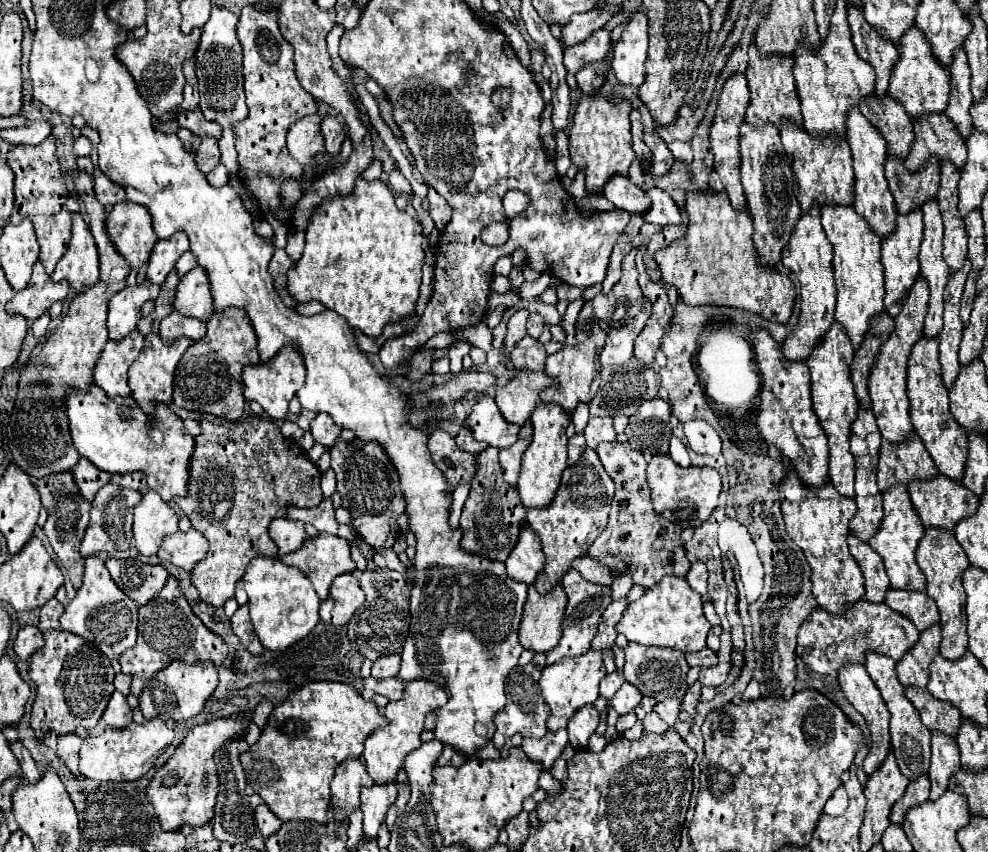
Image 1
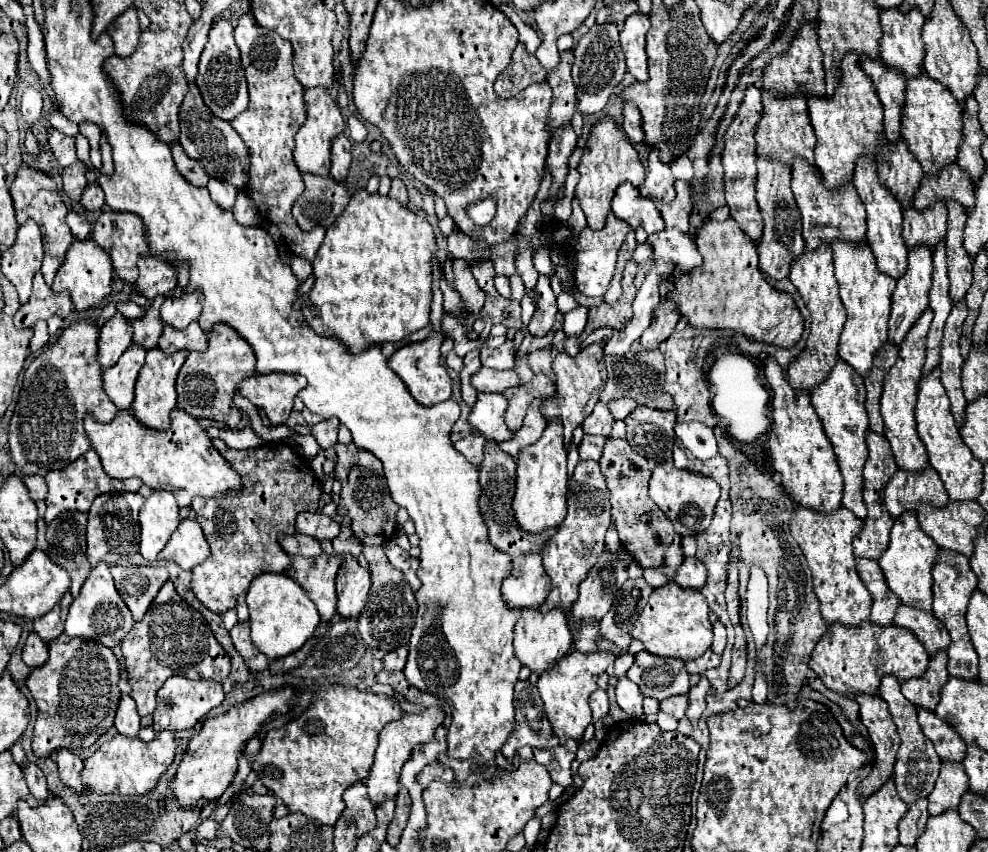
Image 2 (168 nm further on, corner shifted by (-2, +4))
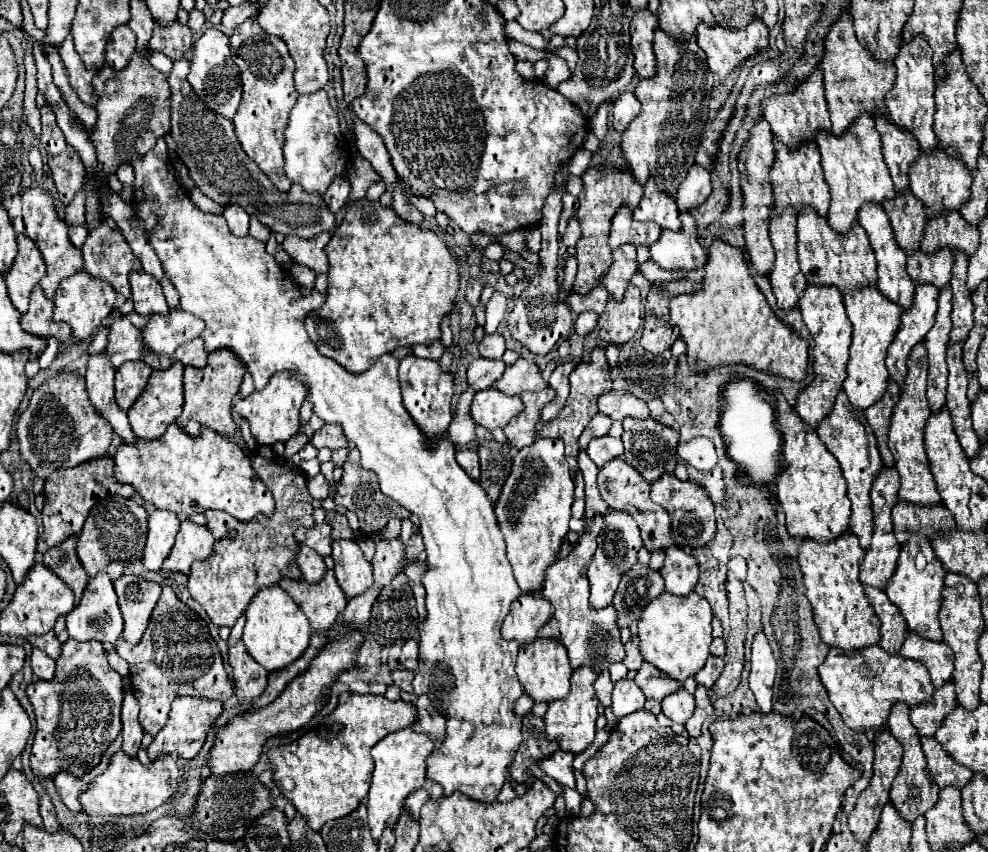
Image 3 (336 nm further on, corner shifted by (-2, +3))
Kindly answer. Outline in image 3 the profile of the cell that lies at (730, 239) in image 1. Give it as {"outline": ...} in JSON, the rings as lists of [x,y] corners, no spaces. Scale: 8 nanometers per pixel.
{"outline":[[[716,240],[708,254],[710,260],[704,266],[706,276],[702,290],[670,300],[670,324],[680,328],[680,338],[688,348],[688,362],[694,366],[692,372],[706,374],[724,364],[744,364],[764,374],[794,382],[804,380],[808,374],[808,342],[770,310],[750,276],[742,250]]]}

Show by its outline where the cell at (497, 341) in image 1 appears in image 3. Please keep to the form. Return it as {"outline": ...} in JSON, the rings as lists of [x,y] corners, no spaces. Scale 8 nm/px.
{"outline":[[[496,332],[490,336],[484,336],[482,342],[478,344],[478,352],[482,358],[490,358],[490,360],[500,360],[504,354],[506,346],[504,346],[504,338]]]}

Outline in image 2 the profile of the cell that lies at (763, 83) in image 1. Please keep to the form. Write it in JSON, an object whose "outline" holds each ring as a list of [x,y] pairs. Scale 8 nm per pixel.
{"outline":[[[762,93],[762,101],[764,101],[764,113],[762,113],[762,119],[758,121],[756,133],[754,133],[758,153],[778,157],[788,167],[792,167],[794,157],[804,157],[808,163],[814,165],[812,151],[816,145],[816,137],[814,137],[814,129],[810,125],[806,99],[800,97],[800,93],[796,93],[796,97],[782,97],[782,99],[772,97],[772,93]]]}

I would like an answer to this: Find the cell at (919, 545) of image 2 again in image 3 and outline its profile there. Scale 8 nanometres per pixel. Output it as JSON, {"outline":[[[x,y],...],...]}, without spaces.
{"outline":[[[912,534],[908,544],[902,546],[898,568],[886,586],[886,594],[890,602],[898,606],[900,614],[906,618],[908,630],[916,636],[926,636],[926,640],[934,640],[934,642],[942,642],[938,610],[942,606],[944,576],[946,576],[944,566],[936,558],[930,542],[922,534]]]}

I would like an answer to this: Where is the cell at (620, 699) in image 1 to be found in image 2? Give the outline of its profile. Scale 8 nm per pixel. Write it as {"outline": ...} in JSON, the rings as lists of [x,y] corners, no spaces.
{"outline":[[[628,677],[618,679],[618,683],[616,683],[616,703],[628,713],[630,719],[644,719],[642,699],[644,699],[644,695],[640,693],[640,689]]]}

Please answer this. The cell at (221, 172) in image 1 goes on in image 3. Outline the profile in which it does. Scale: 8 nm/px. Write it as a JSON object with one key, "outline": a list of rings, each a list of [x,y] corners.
{"outline":[[[238,204],[224,206],[224,218],[226,218],[232,234],[236,234],[238,238],[244,238],[248,234],[250,216],[246,214],[246,210],[242,206],[238,206]]]}

